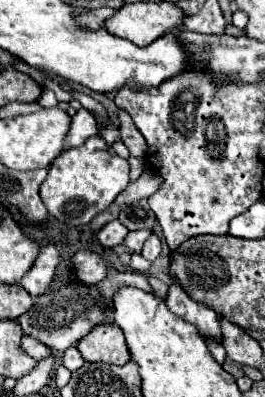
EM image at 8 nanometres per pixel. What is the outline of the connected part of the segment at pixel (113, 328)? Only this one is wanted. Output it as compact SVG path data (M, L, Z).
M117 324L95 326L87 336L79 340L77 348L85 362L109 362L121 366L131 358L125 336Z

